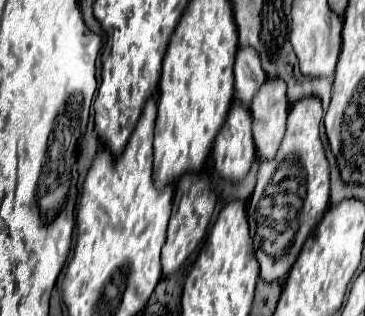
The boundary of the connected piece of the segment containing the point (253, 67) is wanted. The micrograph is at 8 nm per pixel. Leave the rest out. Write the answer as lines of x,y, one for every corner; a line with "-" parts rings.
240,47
234,61
234,91
242,105
250,107
256,89
266,81
266,73
260,67
256,49

